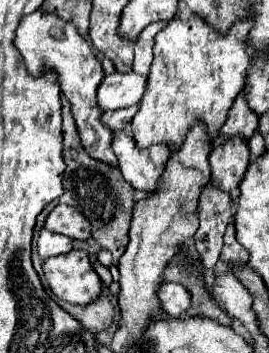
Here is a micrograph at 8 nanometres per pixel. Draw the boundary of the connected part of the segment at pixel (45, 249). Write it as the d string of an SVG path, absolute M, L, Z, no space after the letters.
M42 230L40 232L40 238L38 238L38 254L42 260L50 258L50 256L58 256L58 254L66 254L72 250L72 240L68 236L62 236L62 234L54 234L54 232L48 232L48 230Z

